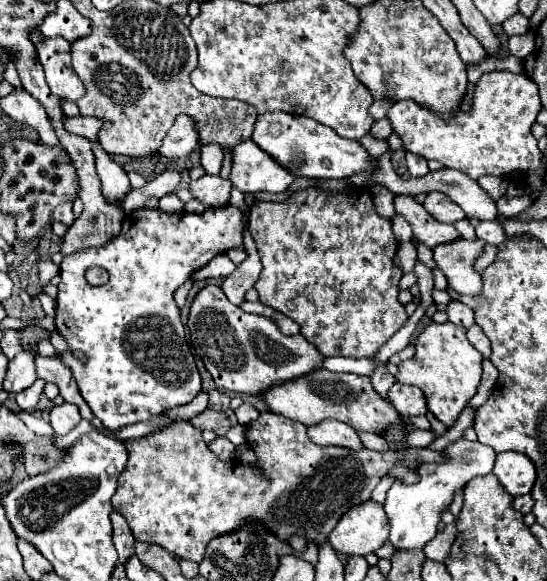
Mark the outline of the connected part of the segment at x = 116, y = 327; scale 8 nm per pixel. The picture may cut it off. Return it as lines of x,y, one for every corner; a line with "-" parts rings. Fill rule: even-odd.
234,206
208,208
202,214
168,214
140,208
126,214
122,232
104,246
64,256
60,264
62,282
58,284
56,298
56,328
70,344
70,352
62,354
62,362
72,370
80,394
92,408
94,416
98,416
110,432
128,424
158,418
166,410
188,404
200,394
200,372
186,342
180,310
172,294
192,276
192,272
206,266
214,256
242,244
242,228
246,220
246,214
-
90,266
106,268
110,280
104,286
90,286
84,278
84,272
-
74,352
84,352
86,360
78,360

